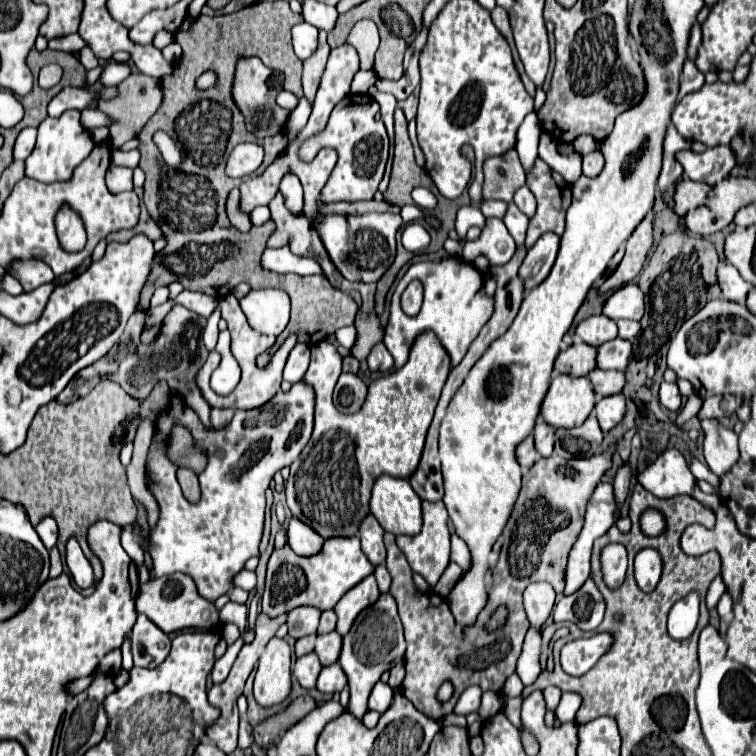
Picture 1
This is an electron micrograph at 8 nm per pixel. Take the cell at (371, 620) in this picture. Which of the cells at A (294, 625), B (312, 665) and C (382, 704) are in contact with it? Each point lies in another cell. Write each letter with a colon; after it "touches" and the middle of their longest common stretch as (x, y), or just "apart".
A: apart
B: apart
C: touches (369, 694)

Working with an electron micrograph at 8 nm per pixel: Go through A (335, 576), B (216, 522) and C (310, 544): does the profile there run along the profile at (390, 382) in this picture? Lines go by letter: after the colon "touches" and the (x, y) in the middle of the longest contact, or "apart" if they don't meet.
A: touches (341, 535)
B: touches (313, 419)
C: touches (308, 525)

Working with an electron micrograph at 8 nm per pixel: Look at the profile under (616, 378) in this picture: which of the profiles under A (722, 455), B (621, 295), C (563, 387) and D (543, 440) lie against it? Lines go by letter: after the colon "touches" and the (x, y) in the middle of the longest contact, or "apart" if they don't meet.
A: apart
B: apart
C: touches (591, 386)
D: apart

